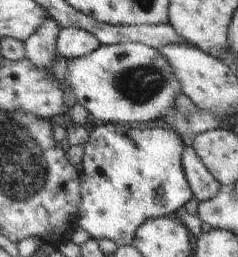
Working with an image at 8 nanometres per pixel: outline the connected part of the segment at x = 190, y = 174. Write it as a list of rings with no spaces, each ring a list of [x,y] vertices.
[[[189,142],[186,143],[180,157],[183,172],[195,198],[200,201],[213,198],[219,192],[221,184],[211,176]]]

